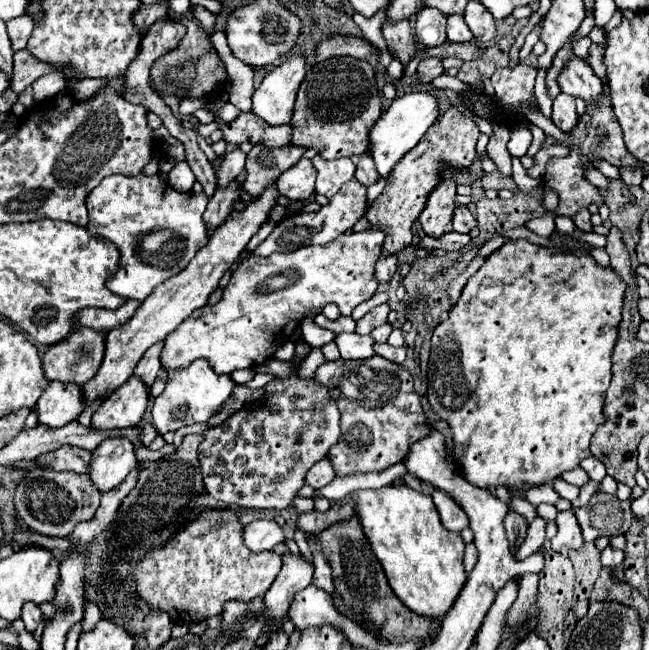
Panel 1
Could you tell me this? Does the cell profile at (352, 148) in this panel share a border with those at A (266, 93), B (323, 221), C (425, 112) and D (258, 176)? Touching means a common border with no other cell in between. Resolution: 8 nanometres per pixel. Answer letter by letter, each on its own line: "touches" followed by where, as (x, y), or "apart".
A: touches (296, 95)
B: apart
C: touches (372, 126)
D: touches (298, 146)

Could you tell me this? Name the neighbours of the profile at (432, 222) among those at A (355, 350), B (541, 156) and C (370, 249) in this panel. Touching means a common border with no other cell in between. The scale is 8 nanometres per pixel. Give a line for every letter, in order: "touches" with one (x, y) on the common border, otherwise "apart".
A: apart
B: apart
C: apart

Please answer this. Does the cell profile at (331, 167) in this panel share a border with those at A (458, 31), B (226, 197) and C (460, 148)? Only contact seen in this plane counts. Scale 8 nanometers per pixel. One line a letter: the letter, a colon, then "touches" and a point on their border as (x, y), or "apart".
A: apart
B: apart
C: apart

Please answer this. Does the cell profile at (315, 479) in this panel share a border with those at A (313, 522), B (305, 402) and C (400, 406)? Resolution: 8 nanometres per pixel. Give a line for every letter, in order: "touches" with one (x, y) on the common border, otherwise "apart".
A: apart
B: touches (311, 467)
C: touches (332, 465)

